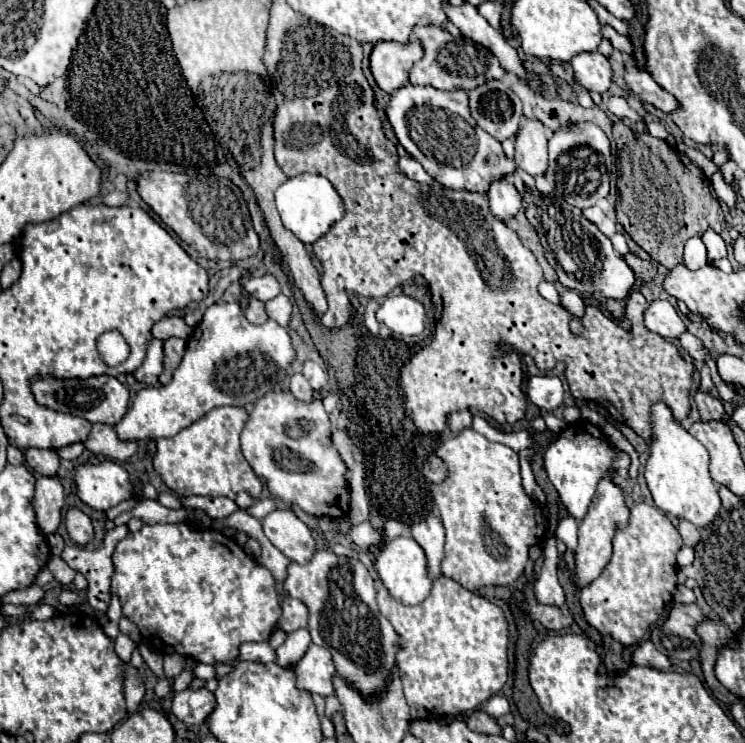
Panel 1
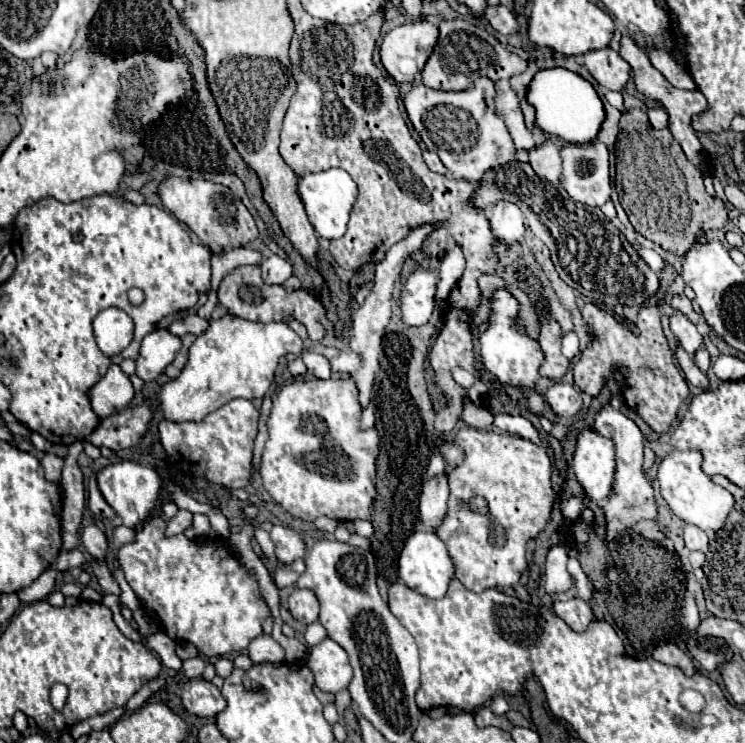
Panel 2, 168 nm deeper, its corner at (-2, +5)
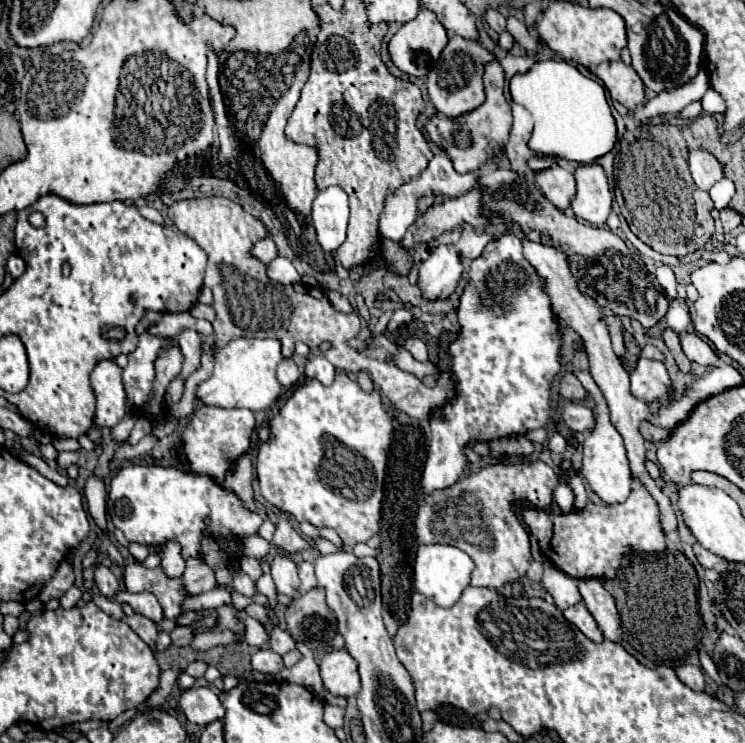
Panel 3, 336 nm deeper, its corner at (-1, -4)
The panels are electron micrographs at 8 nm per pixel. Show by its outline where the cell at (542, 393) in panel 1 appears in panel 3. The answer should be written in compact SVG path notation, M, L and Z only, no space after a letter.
M567 403L563 409L563 421L567 423L569 429L585 433L595 427L595 415L593 409L585 407L583 403Z

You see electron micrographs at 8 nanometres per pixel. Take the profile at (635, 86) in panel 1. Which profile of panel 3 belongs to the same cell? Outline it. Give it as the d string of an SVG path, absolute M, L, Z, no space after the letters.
M695 149L689 153L689 167L693 181L703 191L709 191L717 181L725 177L723 163L719 163L717 157L703 149Z

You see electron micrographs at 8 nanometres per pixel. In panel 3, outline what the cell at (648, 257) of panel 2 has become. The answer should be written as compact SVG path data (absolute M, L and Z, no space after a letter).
M661 265L661 267L657 267L655 275L657 275L659 285L661 285L663 291L667 293L667 297L669 297L669 299L677 299L677 281L675 281L675 275L673 275L671 267Z

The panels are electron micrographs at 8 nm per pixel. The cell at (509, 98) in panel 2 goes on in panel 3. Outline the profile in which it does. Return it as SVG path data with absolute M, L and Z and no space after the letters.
M533 155L531 159L529 159L529 167L537 173L537 171L543 171L543 169L549 169L549 167L553 167L557 163L557 159L555 157L541 157L541 155Z

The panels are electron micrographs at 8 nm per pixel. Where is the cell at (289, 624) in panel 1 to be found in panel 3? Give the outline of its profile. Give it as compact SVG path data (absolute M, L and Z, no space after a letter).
M315 587L295 599L287 611L287 633L295 641L303 641L311 651L329 651L331 639L337 635L337 619L325 603L325 591Z

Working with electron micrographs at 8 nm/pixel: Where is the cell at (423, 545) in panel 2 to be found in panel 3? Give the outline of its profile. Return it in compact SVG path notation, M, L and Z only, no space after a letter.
M421 545L415 559L415 589L435 601L439 607L451 607L461 597L461 591L469 585L473 573L473 559L465 551L451 545Z

